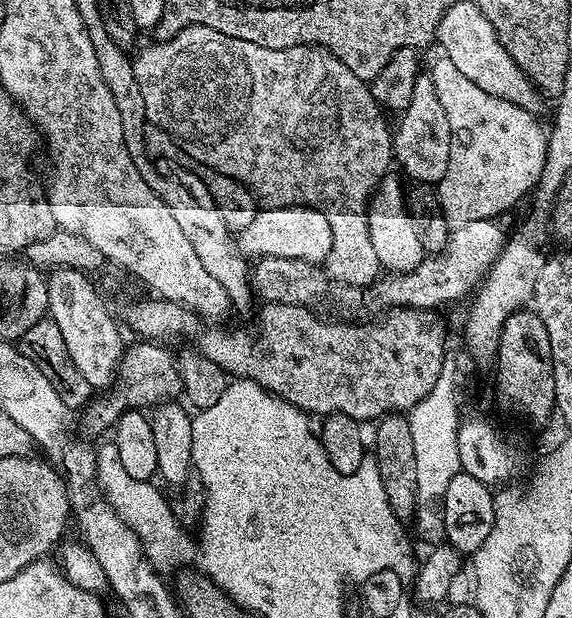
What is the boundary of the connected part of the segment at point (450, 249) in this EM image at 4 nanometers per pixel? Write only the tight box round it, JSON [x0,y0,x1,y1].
[250,217,509,322]

